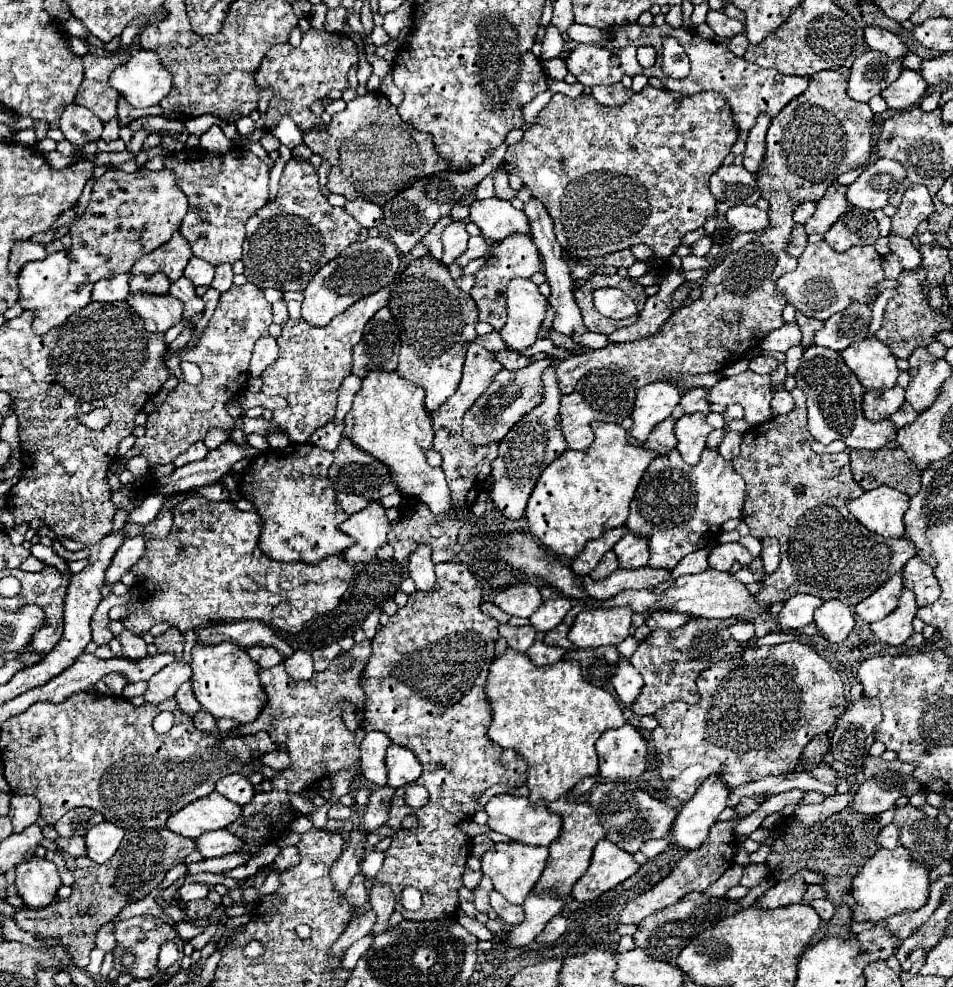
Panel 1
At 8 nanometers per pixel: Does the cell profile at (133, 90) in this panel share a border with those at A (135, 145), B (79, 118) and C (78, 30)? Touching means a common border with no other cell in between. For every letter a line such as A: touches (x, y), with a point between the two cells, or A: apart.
A: apart
B: apart
C: apart

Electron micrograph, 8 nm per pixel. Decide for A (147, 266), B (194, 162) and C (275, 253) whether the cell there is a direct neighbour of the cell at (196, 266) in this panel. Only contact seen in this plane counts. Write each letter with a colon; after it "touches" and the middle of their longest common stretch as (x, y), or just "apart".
A: touches (186, 265)
B: touches (204, 259)
C: apart

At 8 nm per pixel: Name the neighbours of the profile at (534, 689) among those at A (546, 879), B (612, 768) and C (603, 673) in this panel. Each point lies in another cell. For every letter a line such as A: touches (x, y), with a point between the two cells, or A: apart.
A: touches (558, 799)
B: touches (598, 739)
C: touches (580, 671)

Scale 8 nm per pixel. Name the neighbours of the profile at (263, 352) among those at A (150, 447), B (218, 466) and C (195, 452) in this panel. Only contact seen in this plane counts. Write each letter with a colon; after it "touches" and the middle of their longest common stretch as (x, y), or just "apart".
A: touches (251, 354)
B: apart
C: apart

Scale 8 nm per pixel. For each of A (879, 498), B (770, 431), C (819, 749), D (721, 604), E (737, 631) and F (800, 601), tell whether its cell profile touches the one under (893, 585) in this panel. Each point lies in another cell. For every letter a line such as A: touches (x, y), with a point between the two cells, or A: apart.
A: apart
B: touches (877, 588)
C: apart
D: apart
E: apart
F: apart

